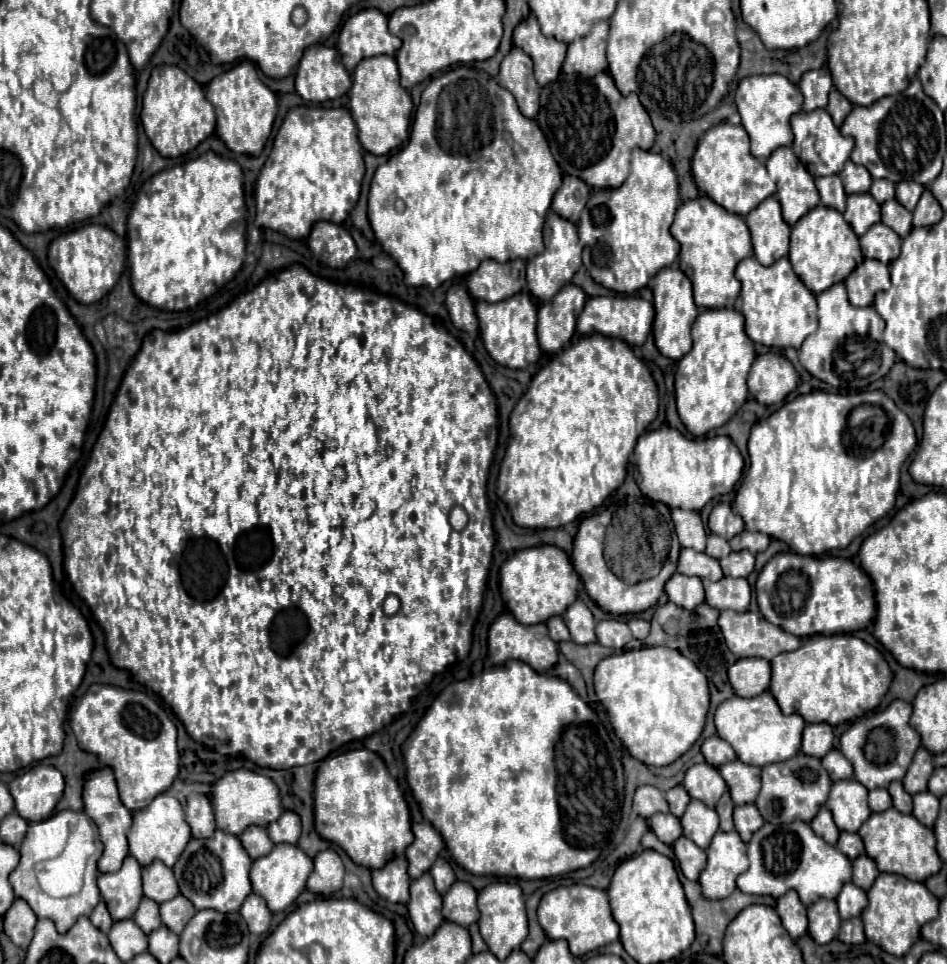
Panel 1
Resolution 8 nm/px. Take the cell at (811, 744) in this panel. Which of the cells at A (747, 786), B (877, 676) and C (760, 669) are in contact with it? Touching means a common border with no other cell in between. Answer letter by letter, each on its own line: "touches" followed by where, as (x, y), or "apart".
A: apart
B: touches (821, 722)
C: apart

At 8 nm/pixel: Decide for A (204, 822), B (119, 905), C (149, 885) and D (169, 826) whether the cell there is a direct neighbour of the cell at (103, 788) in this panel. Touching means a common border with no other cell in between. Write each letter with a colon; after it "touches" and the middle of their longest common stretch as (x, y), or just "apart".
A: apart
B: touches (117, 870)
C: apart
D: touches (127, 834)

